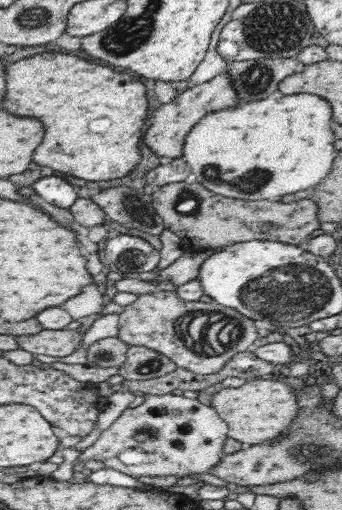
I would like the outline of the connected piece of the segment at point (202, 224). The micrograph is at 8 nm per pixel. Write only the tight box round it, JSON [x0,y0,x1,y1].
[149,179,321,251]

